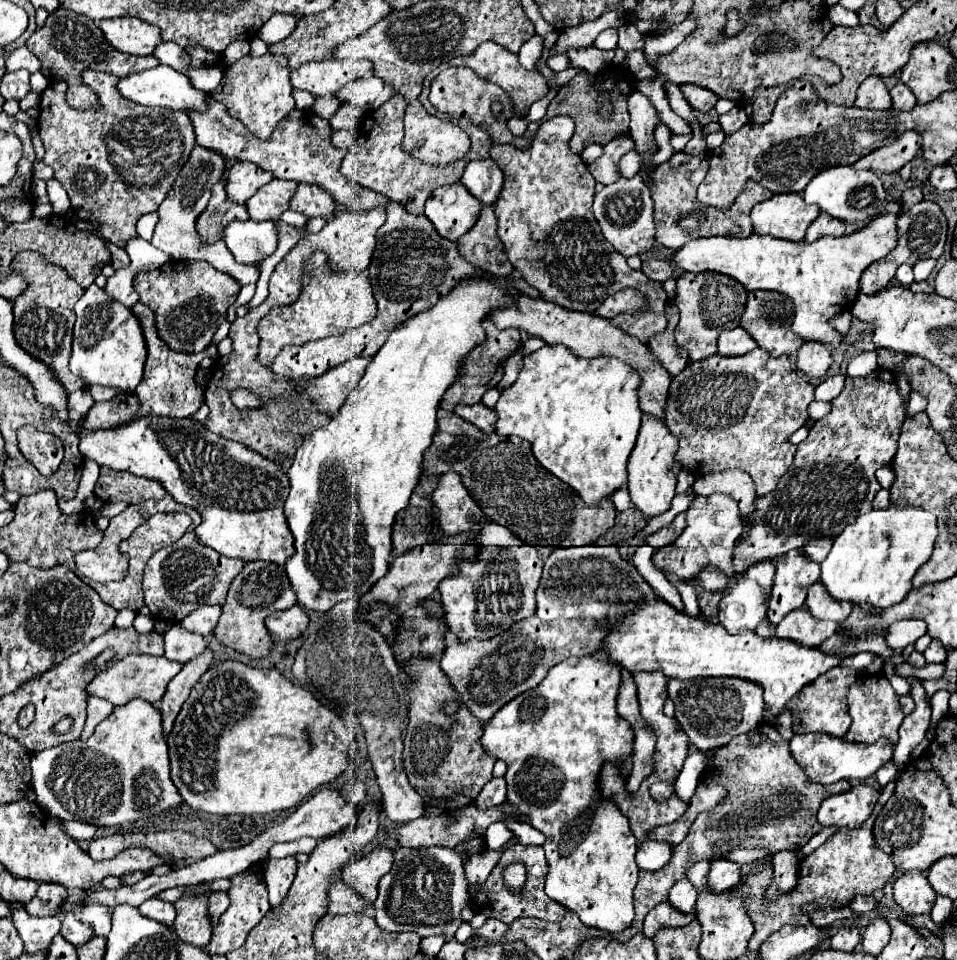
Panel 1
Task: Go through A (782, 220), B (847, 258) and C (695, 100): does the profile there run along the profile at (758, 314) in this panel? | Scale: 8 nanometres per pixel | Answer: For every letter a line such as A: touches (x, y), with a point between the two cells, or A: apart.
A: apart
B: touches (792, 303)
C: apart

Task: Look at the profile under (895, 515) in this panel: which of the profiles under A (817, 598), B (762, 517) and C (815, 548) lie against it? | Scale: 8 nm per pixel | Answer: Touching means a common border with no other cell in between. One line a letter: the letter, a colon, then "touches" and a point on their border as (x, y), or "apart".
A: touches (833, 596)
B: touches (852, 522)
C: touches (829, 552)

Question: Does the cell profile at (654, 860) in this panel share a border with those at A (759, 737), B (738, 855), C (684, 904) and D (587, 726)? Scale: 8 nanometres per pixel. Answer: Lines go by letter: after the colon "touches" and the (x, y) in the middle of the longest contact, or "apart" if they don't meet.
A: touches (662, 866)
B: apart
C: apart
D: touches (635, 859)

